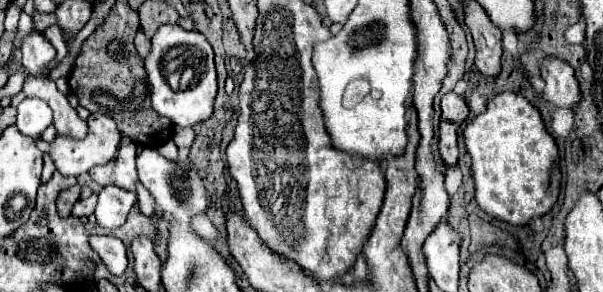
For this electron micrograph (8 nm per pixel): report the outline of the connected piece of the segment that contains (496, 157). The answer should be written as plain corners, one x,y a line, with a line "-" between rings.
505,91
493,97
487,111
463,129
463,137
473,159
475,199
485,213
511,225
527,225
533,217
541,217
553,207
557,195
547,195
547,185
559,151
545,131
541,113
523,95

